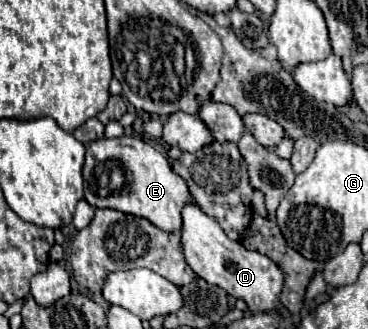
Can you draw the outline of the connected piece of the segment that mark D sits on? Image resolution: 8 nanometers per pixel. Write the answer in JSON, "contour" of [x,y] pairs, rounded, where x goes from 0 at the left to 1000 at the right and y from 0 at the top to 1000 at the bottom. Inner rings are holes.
{"contour":[[[514,617],[497,635],[497,696],[492,696],[492,745],[514,812],[563,860],[611,878],[639,909],[660,909],[682,951],[715,945],[764,945],[769,927],[758,915],[769,878],[769,824],[747,793],[704,763],[677,763],[649,733],[628,733],[595,678],[557,653],[535,623]]]}

